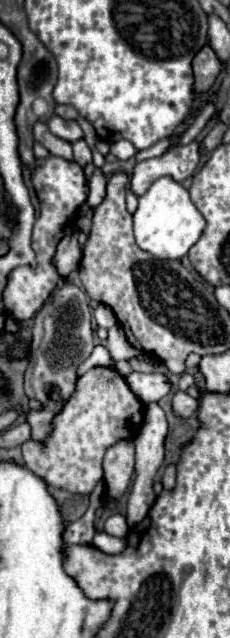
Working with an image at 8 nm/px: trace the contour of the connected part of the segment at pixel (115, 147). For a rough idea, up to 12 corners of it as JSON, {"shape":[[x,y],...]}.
{"shape":[[117,140],[111,144],[111,154],[119,160],[135,156],[129,140]]}

